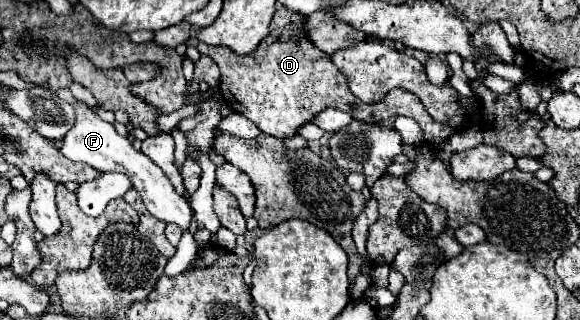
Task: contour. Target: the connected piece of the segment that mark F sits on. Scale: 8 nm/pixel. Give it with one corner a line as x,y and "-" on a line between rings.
64,89
64,91
58,91
56,93
62,101
68,101
74,109
76,109
76,123
74,127
68,131
68,135
64,137
64,143
60,147
60,151
72,159
72,161
82,161
82,163
88,163
90,167
102,171
102,173
108,173
108,171
118,171
118,173
124,173
130,177
130,183
132,187
142,195
142,201
146,205
146,209
150,211
150,215
154,215
156,219
160,221
170,221
170,223
176,223
180,225
182,229
188,229
192,225
192,211
190,211
190,205
186,203
186,199
182,195
178,195
170,183
170,179
166,177
166,173
154,165
142,151
136,151
132,147
132,143
118,135
116,129
102,121
88,105
80,103
74,99
74,95
70,93
70,89

